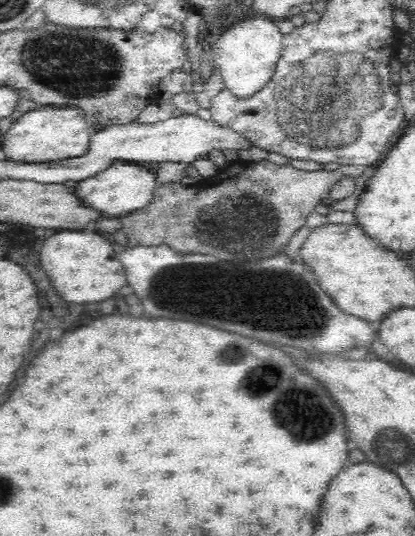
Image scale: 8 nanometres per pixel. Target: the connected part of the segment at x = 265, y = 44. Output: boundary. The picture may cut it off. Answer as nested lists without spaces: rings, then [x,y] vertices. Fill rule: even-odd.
[[[246,19],[230,23],[217,42],[215,63],[219,65],[224,88],[237,100],[258,94],[271,80],[282,52],[282,34],[273,20]]]

